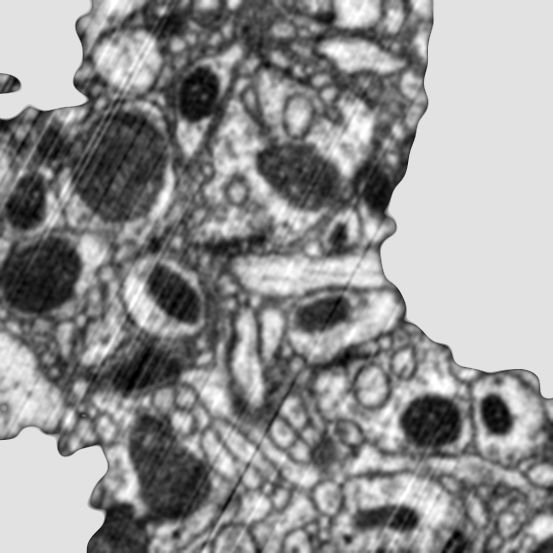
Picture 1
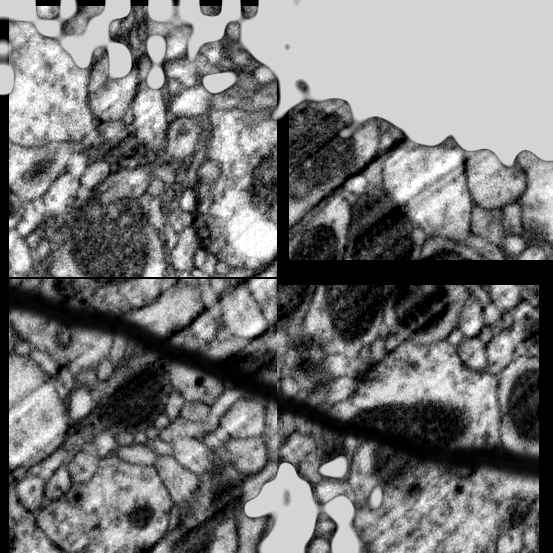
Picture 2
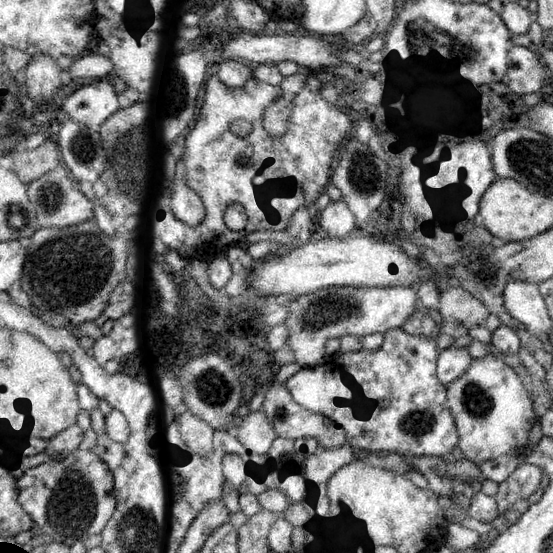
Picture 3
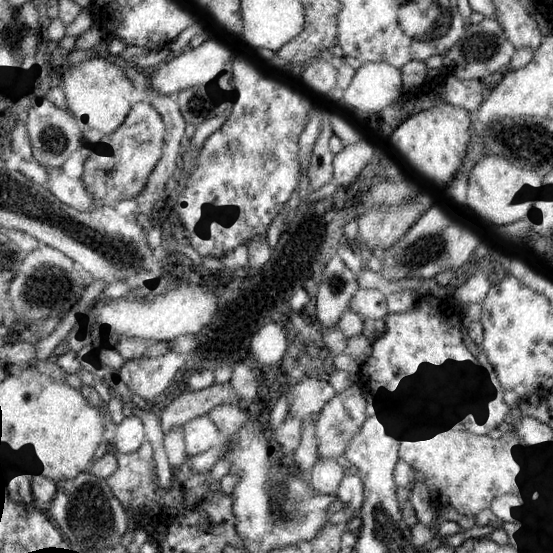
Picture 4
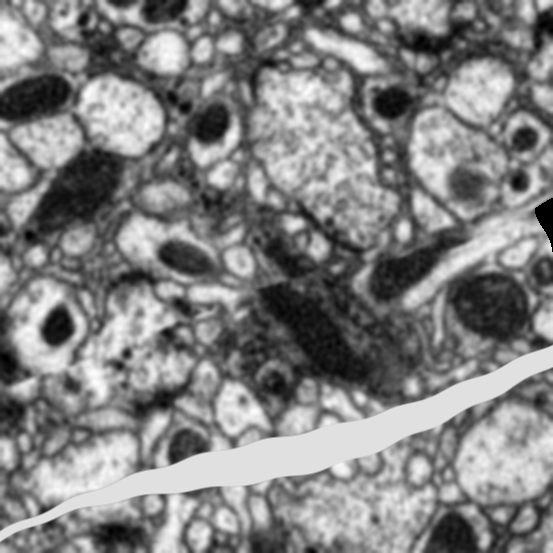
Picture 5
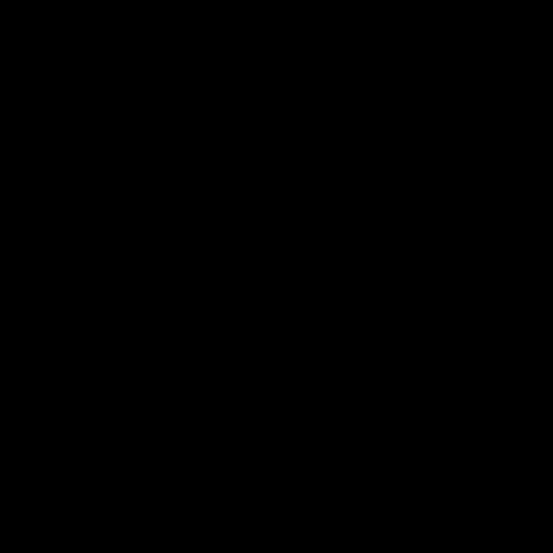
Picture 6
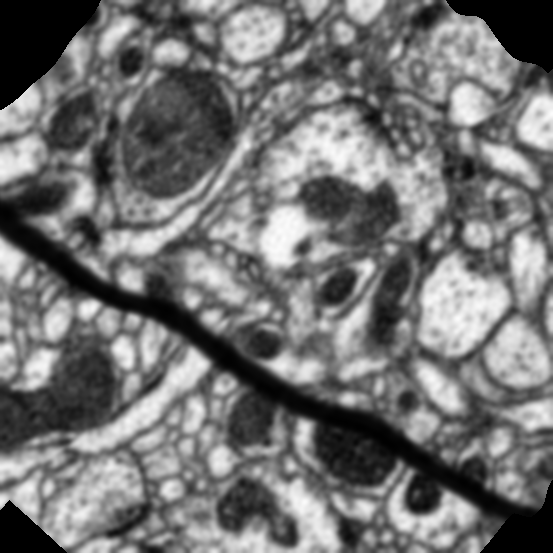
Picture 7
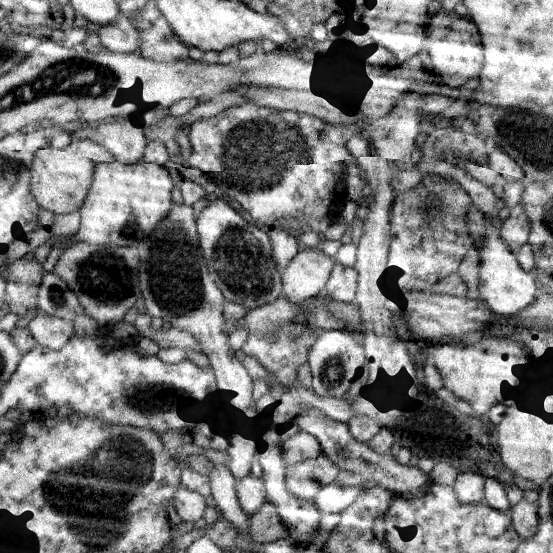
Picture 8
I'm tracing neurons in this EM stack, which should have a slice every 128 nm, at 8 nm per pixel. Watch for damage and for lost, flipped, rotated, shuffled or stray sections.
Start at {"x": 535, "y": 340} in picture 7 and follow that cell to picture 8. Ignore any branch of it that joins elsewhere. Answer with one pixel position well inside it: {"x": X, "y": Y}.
{"x": 60, "y": 172}

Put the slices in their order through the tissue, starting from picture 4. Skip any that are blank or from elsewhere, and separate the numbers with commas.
4, 5, 3, 1, 7, 2, 8

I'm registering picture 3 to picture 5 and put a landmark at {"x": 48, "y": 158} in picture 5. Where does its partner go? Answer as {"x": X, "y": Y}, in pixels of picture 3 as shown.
{"x": 515, "y": 231}

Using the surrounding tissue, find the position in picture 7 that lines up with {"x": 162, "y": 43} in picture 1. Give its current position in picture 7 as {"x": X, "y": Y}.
{"x": 281, "y": 37}

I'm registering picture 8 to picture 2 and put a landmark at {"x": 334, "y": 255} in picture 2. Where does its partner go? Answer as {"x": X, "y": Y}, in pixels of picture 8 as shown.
{"x": 213, "y": 252}

